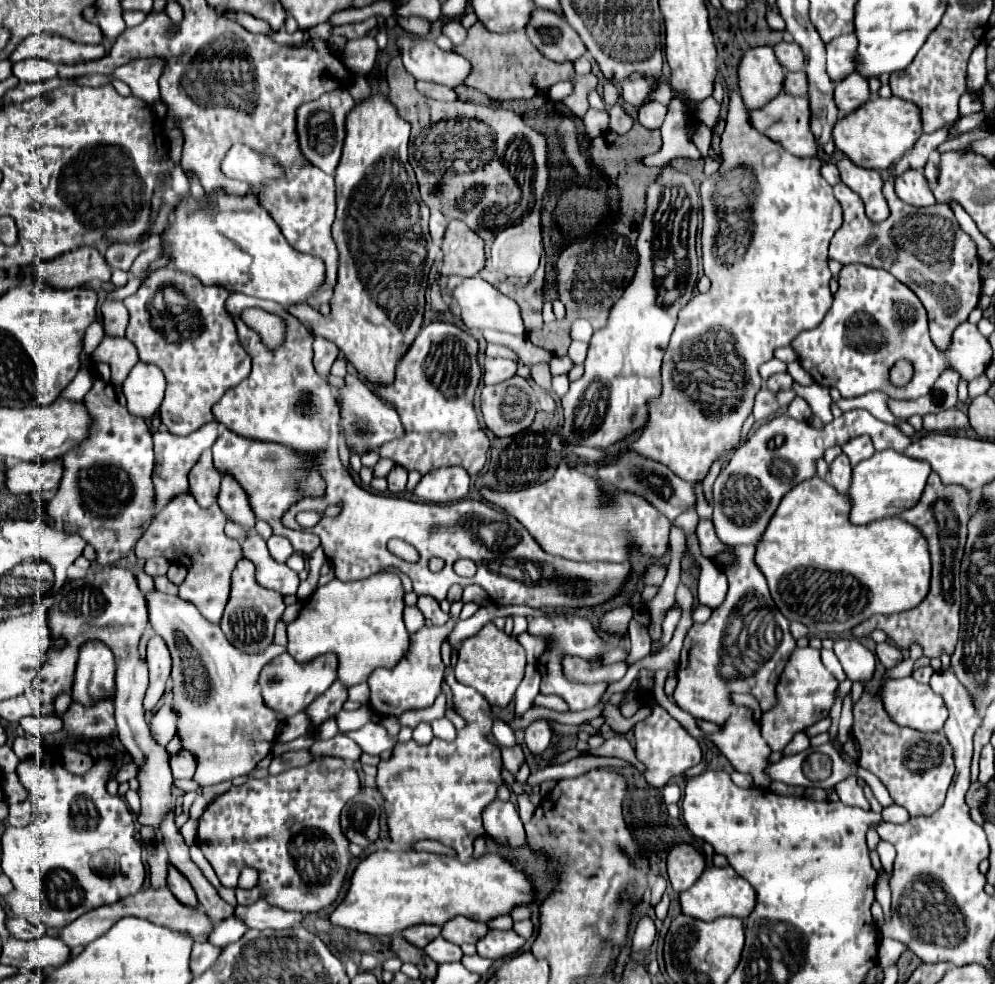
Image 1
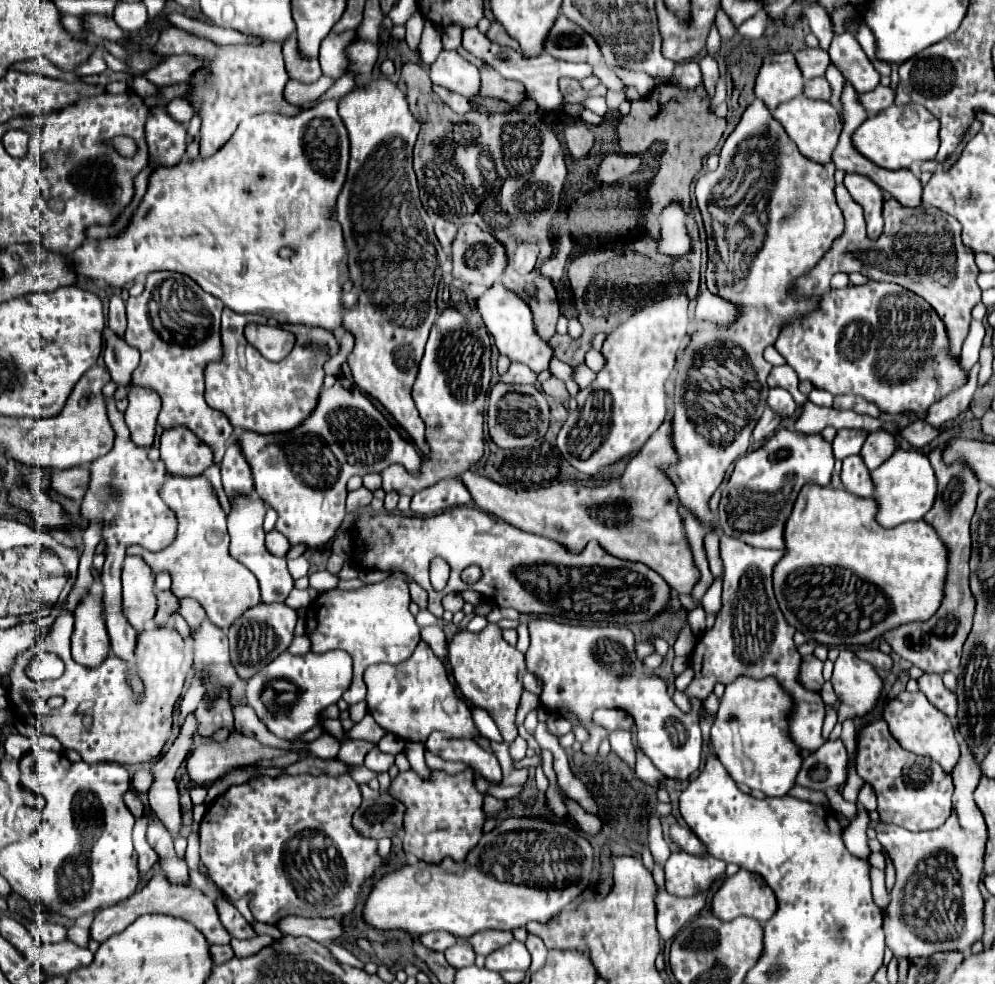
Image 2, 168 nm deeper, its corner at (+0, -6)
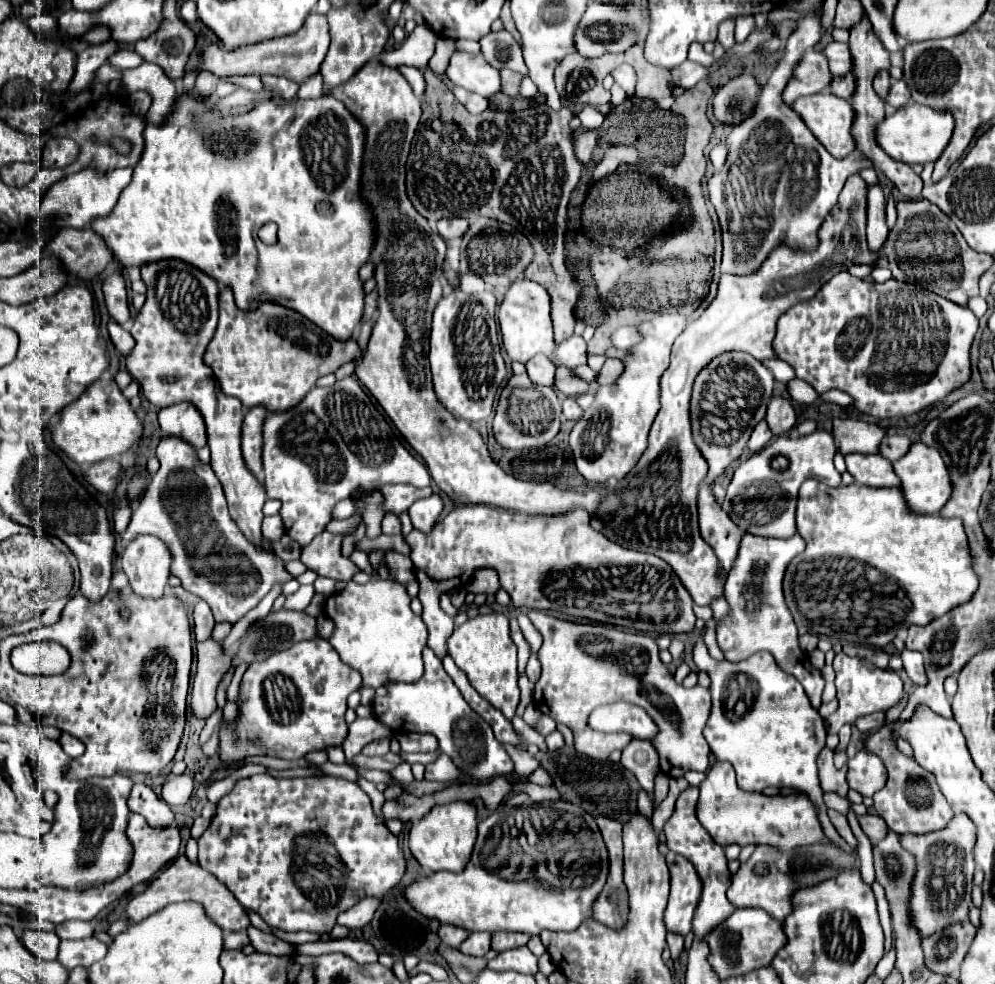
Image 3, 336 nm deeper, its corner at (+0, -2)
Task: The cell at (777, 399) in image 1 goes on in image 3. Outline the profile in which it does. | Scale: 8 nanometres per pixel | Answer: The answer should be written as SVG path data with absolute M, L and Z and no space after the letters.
M761 421L755 429L753 429L753 433L751 433L751 439L749 439L749 443L747 443L747 447L749 447L749 451L761 451L767 443L771 443L773 441L773 433L771 433L771 429L767 427L767 421Z

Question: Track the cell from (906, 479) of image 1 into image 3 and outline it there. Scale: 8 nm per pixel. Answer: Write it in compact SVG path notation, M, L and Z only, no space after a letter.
M913 443L911 451L907 451L907 455L899 459L899 463L895 463L893 467L895 467L895 473L901 477L901 489L911 511L921 515L937 515L943 509L943 505L951 499L953 483L951 483L949 471L943 463L941 453L935 451L933 447L927 447L923 443Z

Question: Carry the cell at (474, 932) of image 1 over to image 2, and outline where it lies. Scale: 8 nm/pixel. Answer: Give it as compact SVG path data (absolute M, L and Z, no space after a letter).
M477 931L475 935L471 935L467 939L467 943L473 947L473 951L483 957L511 941L513 941L511 931Z

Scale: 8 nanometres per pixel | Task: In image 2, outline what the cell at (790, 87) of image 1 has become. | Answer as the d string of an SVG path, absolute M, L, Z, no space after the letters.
M821 77L821 79L811 79L811 81L805 81L803 95L805 95L805 97L811 97L811 99L829 101L829 97L831 97L831 87L829 87L829 83L827 83L823 77Z

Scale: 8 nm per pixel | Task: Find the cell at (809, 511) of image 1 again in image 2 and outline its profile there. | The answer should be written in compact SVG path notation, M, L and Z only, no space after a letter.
M807 483L793 505L783 537L785 555L773 569L777 603L789 625L821 645L867 645L883 631L909 621L927 621L939 609L947 547L925 521L883 529L875 523L871 499Z

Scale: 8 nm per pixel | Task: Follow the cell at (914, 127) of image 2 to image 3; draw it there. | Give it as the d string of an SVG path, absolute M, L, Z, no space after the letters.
M909 103L907 107L901 107L893 113L887 113L885 121L877 127L877 143L883 147L883 151L903 163L915 165L915 163L933 163L941 157L945 151L951 135L955 129L955 119L949 111L933 109L917 103Z

